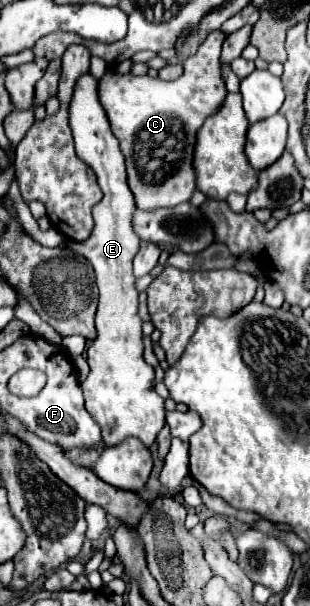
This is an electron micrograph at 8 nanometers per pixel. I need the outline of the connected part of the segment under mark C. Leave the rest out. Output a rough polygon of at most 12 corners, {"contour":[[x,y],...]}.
{"contour":[[220,31],[176,81],[100,79],[138,209],[196,191],[196,133],[228,95]]}

